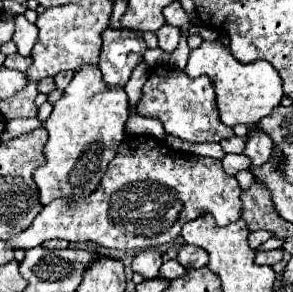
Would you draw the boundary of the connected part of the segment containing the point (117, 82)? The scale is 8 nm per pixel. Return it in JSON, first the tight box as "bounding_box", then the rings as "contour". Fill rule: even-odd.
{"bounding_box":[98,28,146,88],"contour":[[[108,28],[104,36],[106,38],[98,64],[98,68],[102,70],[102,80],[110,86],[124,88],[130,80],[132,68],[142,62],[142,54],[146,50],[142,33],[123,28]]]}

